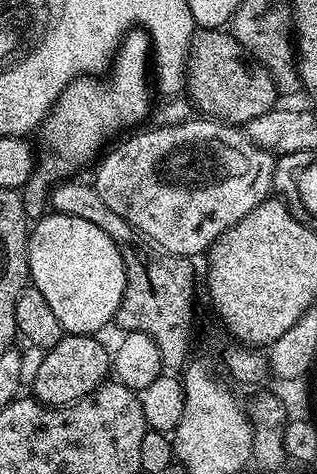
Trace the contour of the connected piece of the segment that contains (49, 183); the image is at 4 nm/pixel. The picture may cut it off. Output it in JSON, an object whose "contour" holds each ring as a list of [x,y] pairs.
{"contour":[[[131,30],[126,33],[112,61],[114,81],[111,84],[105,84],[102,78],[90,78],[85,81],[90,92],[67,90],[54,103],[54,108],[40,125],[42,152],[40,148],[34,172],[21,193],[22,202],[31,217],[43,215],[42,204],[44,208],[54,185],[78,174],[90,159],[93,161],[103,151],[102,143],[109,136],[116,135],[121,128],[140,123],[149,114],[150,80],[146,77],[149,64],[151,67],[152,45],[149,35],[142,30]]]}

